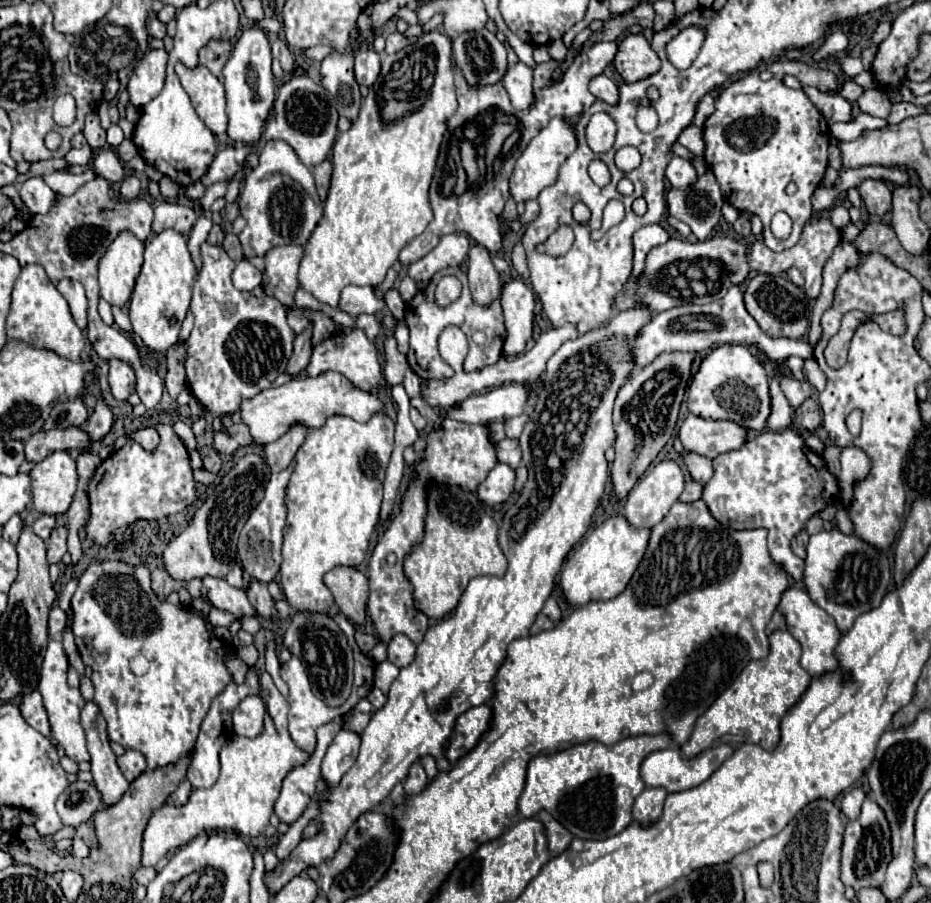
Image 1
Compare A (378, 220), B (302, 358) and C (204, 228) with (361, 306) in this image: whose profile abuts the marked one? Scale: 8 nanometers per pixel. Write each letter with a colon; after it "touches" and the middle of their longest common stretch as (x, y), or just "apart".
A: touches (351, 284)
B: apart
C: apart

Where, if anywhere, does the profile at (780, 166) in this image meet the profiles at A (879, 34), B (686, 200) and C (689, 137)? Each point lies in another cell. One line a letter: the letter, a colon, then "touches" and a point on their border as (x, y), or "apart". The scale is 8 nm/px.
A: apart
B: touches (717, 182)
C: touches (704, 143)

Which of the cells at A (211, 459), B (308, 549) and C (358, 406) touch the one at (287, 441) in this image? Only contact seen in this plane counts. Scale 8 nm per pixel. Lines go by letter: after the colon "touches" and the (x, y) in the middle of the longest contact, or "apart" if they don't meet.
A: apart
B: touches (300, 446)
C: touches (287, 430)

